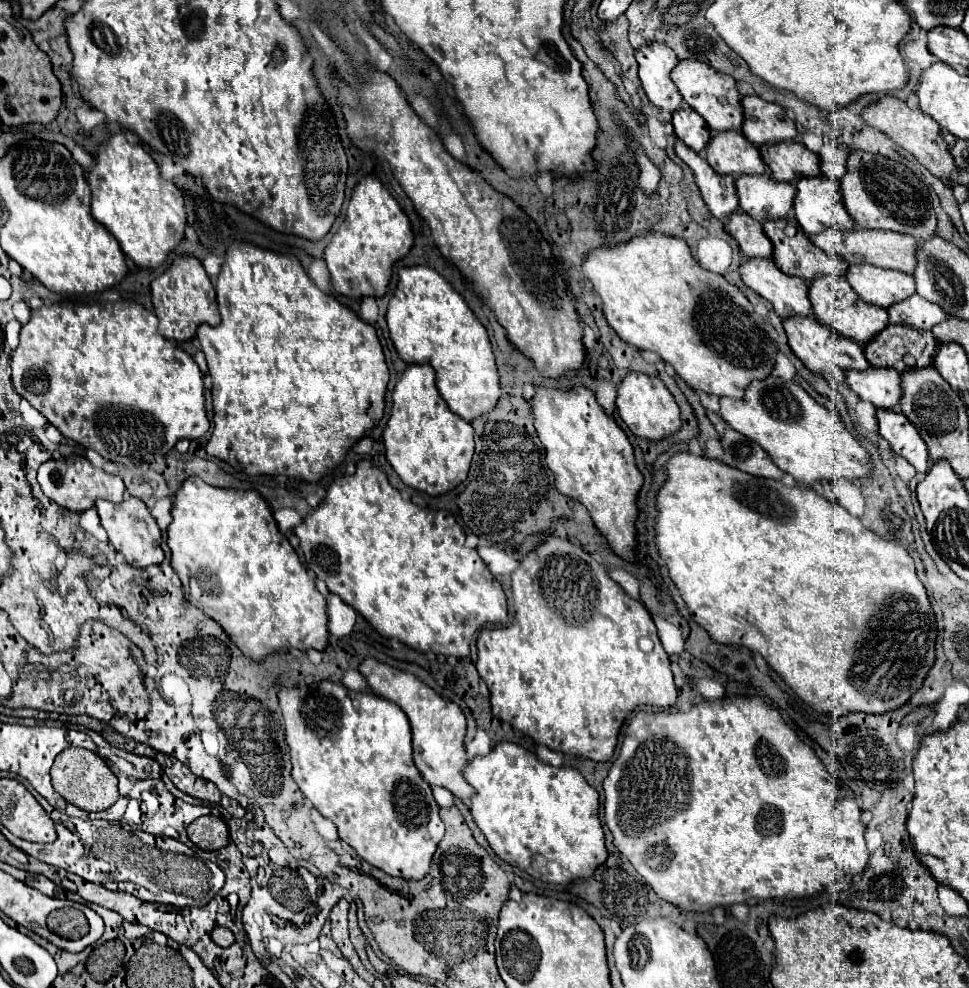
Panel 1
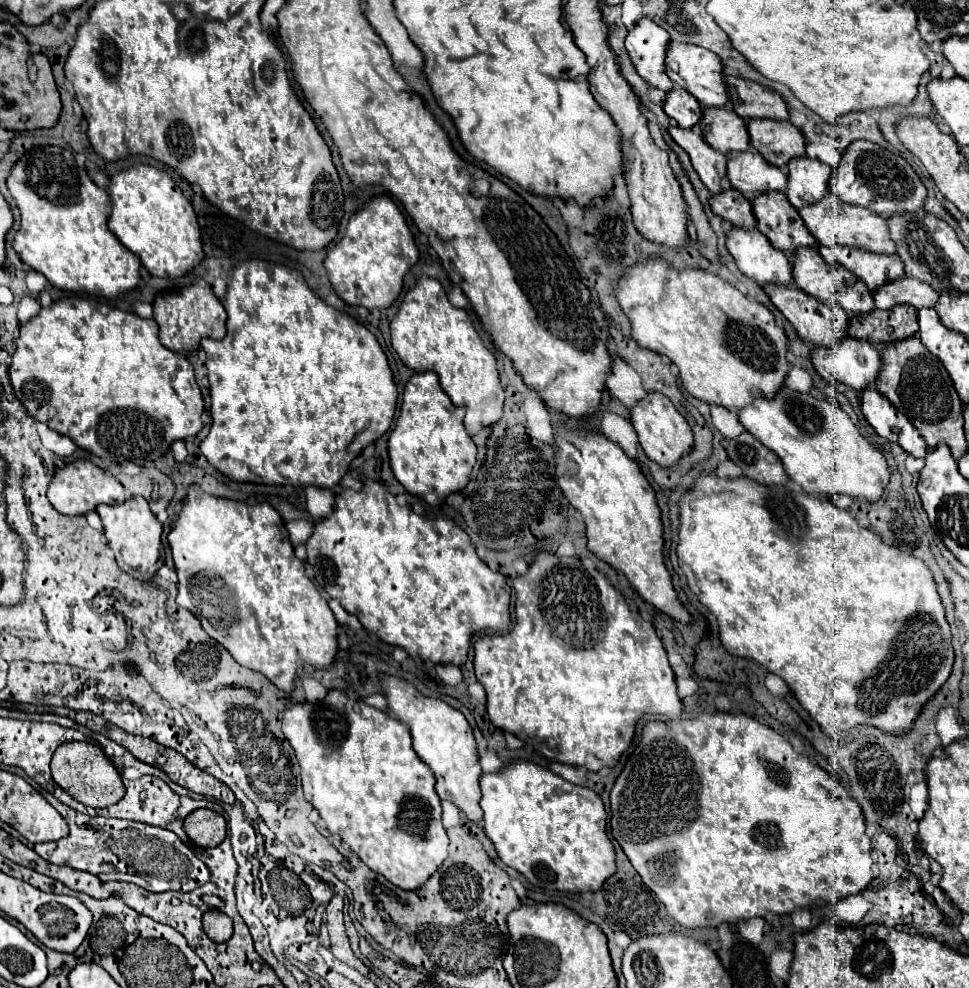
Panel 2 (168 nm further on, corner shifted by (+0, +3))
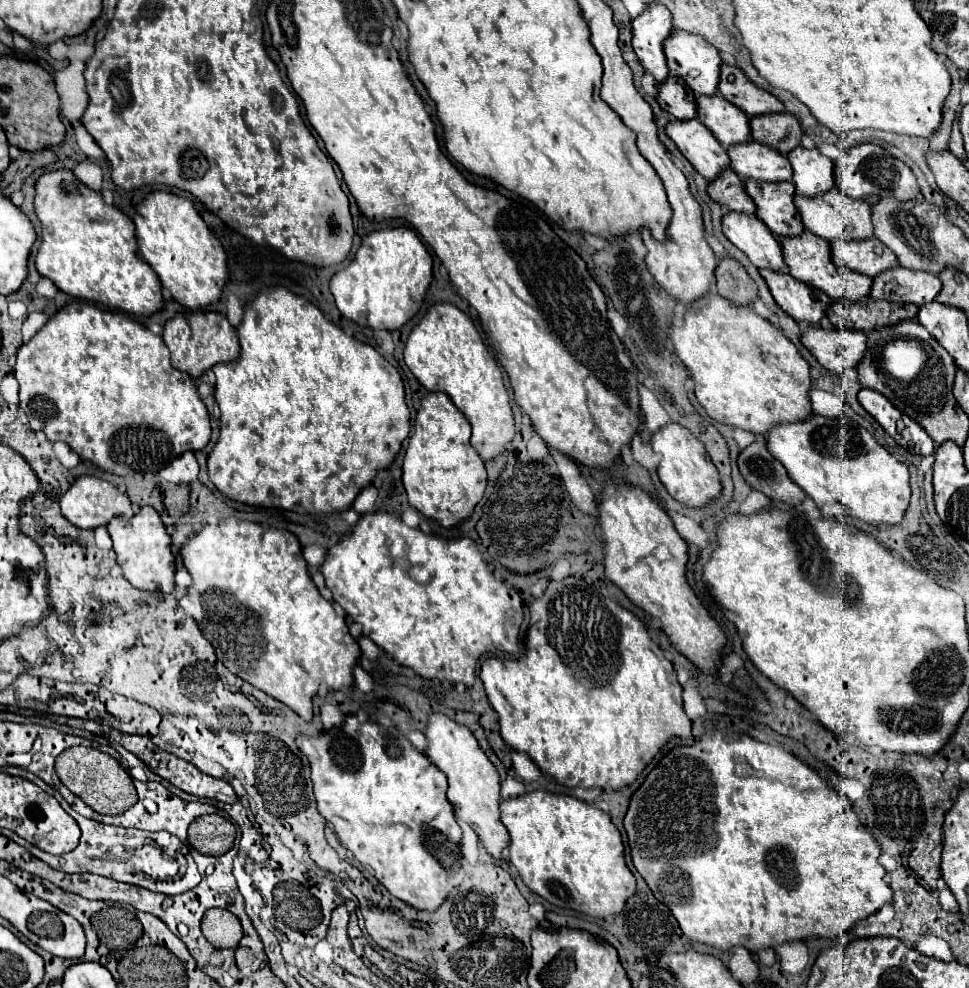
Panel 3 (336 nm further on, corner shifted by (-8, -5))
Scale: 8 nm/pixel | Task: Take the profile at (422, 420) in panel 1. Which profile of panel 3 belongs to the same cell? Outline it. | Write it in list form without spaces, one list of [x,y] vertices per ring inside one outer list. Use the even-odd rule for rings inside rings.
[[[429,393],[421,401],[415,429],[405,451],[403,485],[409,497],[409,505],[445,529],[469,519],[487,487],[485,463],[477,451],[473,451],[469,437],[469,421],[447,395]]]

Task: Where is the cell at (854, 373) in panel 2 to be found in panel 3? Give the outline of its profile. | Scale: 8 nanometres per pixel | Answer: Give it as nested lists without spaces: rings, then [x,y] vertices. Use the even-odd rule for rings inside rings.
[[[807,325],[801,333],[801,343],[825,369],[833,371],[835,375],[845,375],[847,369],[855,369],[865,353],[863,331]]]

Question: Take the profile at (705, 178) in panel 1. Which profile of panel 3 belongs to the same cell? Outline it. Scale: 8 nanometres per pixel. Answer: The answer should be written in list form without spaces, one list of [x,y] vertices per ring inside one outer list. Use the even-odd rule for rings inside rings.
[[[673,119],[665,125],[665,133],[707,181],[713,181],[729,167],[727,149],[711,135],[711,131],[707,131],[707,127],[703,127],[703,123],[699,123],[699,119]]]

